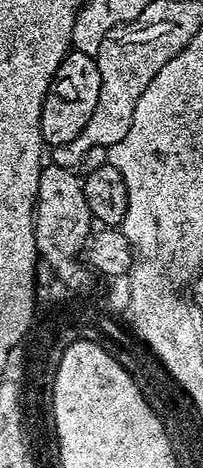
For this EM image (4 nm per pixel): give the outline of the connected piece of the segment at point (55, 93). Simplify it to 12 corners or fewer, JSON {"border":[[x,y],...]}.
{"border":[[75,49],[42,105],[40,138],[61,147],[90,121],[102,77]]}

